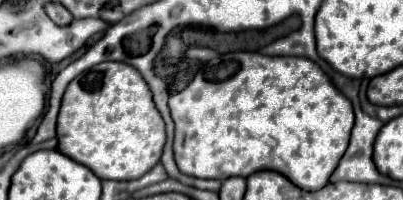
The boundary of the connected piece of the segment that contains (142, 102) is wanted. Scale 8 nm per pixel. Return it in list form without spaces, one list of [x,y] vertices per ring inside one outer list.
[[[105,61],[75,77],[61,103],[57,121],[59,151],[87,165],[99,179],[139,179],[161,159],[165,123],[141,73],[127,63]]]

